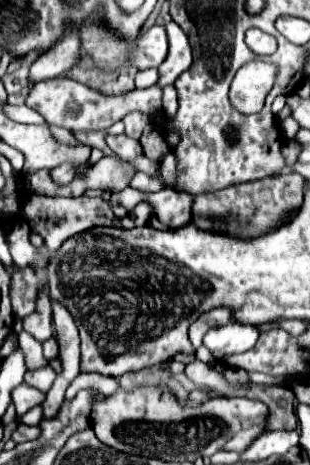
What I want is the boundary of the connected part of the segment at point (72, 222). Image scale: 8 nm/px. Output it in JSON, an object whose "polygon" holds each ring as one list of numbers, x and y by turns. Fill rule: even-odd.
{"polygon":[[31,193,21,203,21,217,27,219,31,231,43,239,43,243,49,251,57,251,61,247,61,243,65,239,69,239,71,235,81,233,89,227,97,227,97,225,105,225,105,223,109,225,115,214,111,205,101,197,81,195,81,197,73,199,73,197,45,197,45,195]]}

